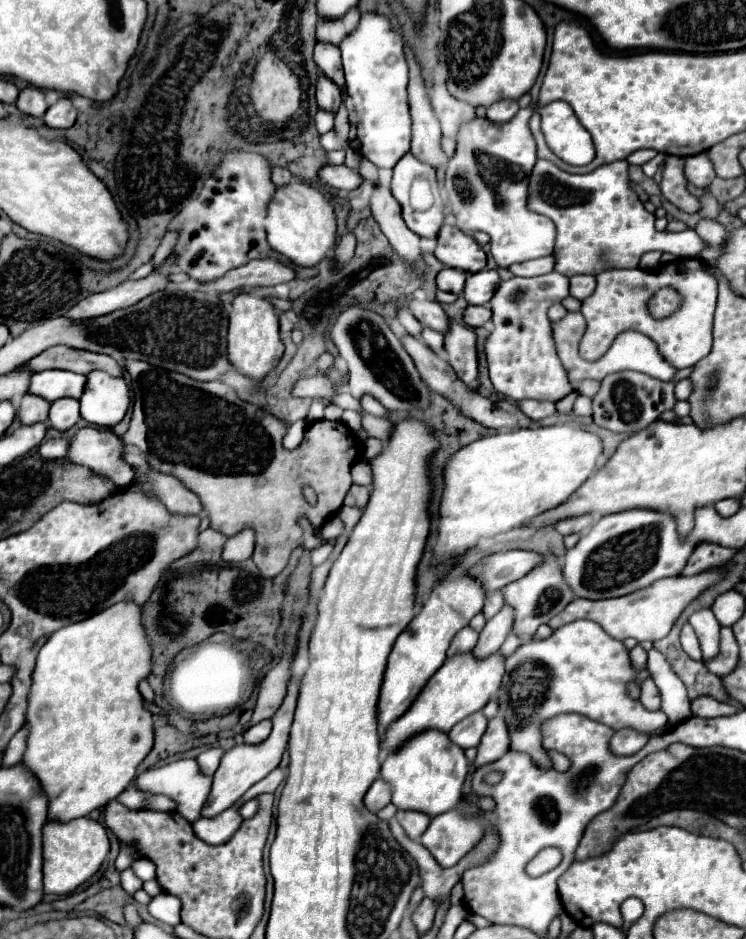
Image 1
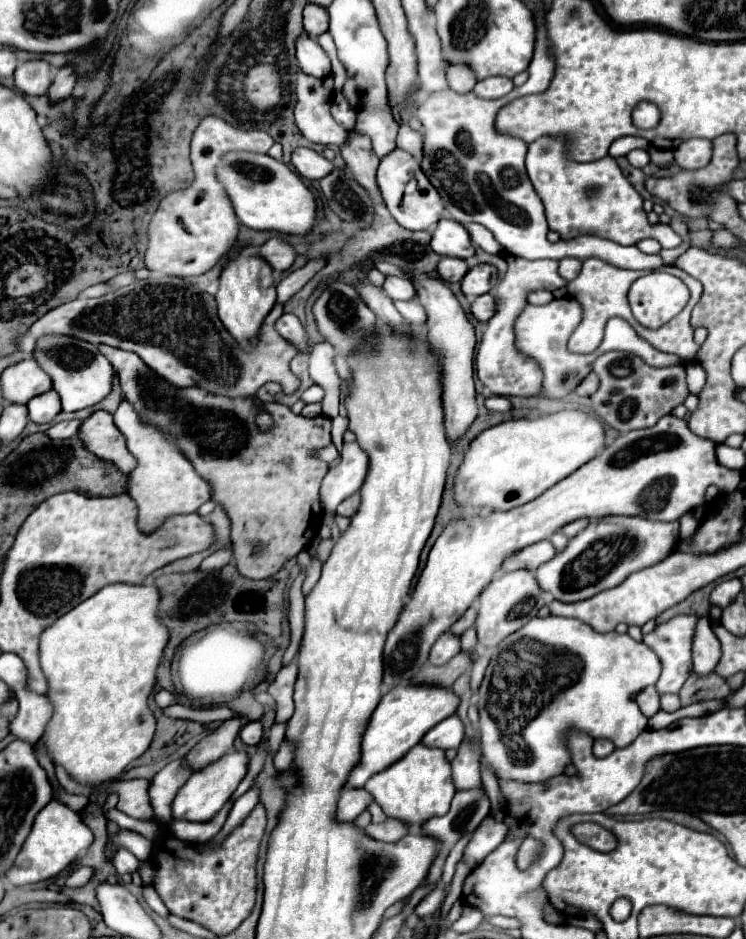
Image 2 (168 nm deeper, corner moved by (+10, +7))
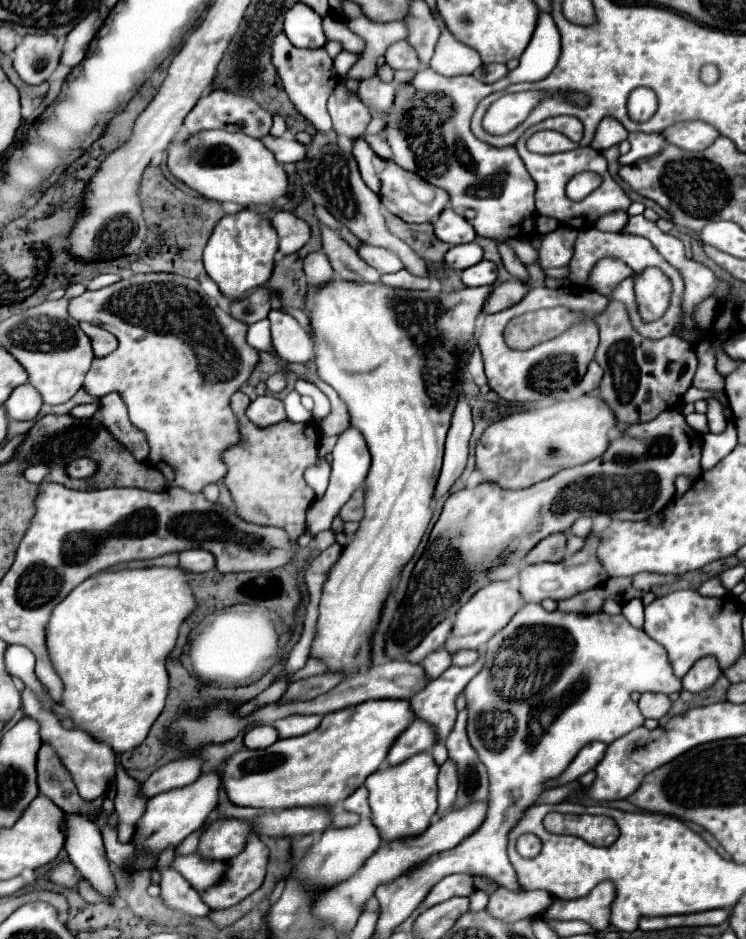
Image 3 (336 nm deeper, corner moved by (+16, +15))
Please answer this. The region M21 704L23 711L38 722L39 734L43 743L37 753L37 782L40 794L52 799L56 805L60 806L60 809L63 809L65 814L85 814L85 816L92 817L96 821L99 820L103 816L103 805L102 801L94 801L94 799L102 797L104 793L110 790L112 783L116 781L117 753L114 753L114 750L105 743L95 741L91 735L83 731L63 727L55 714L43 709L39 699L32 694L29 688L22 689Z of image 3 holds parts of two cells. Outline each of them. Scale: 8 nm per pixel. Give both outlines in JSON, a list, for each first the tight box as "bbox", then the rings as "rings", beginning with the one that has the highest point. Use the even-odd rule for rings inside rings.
[{"bbox":[21,688,118,801],"rings":[[[29,688],[22,689],[21,704],[23,711],[38,722],[42,743],[51,745],[66,770],[71,772],[72,782],[82,798],[93,801],[110,790],[112,783],[116,781],[116,765],[118,763],[118,755],[114,753],[113,749],[110,749],[105,743],[95,741],[91,735],[83,731],[63,727],[55,714],[43,709],[39,699],[32,694]]]},{"bbox":[37,744,103,821],"rings":[[[43,744],[37,753],[37,782],[40,794],[52,799],[65,814],[85,814],[96,821],[103,816],[102,801],[90,801],[78,794],[78,790],[72,782],[71,772],[66,770],[51,745]]]}]

